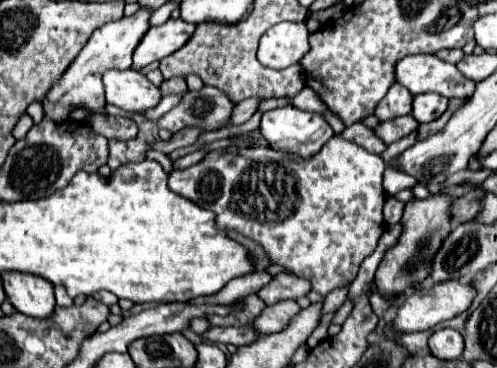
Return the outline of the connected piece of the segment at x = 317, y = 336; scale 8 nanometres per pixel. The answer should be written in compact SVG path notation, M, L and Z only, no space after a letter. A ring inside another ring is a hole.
M331 313L331 317L324 317L321 320L319 327L317 327L314 332L310 335L307 340L307 346L312 349L318 345L321 341L325 340L328 337L327 330L331 324L331 320L334 317L334 313Z

